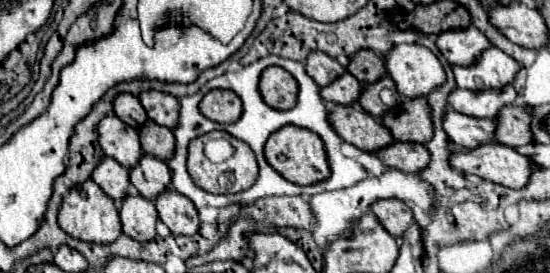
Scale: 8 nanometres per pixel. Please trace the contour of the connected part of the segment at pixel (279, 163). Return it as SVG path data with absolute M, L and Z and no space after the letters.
M284 126L284 128L276 130L274 134L270 134L270 138L264 146L264 156L278 174L282 174L286 180L290 180L294 184L302 184L302 186L316 184L330 176L322 140L314 132L298 128L298 126Z

